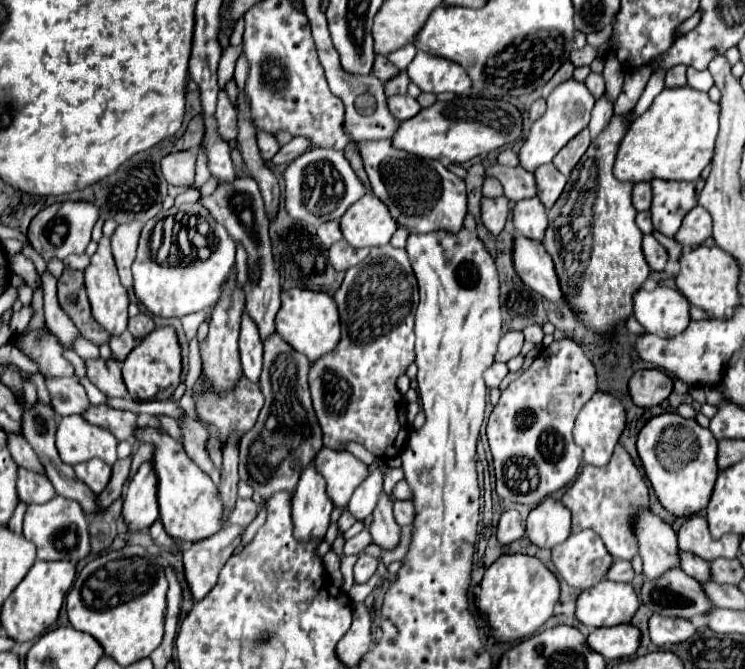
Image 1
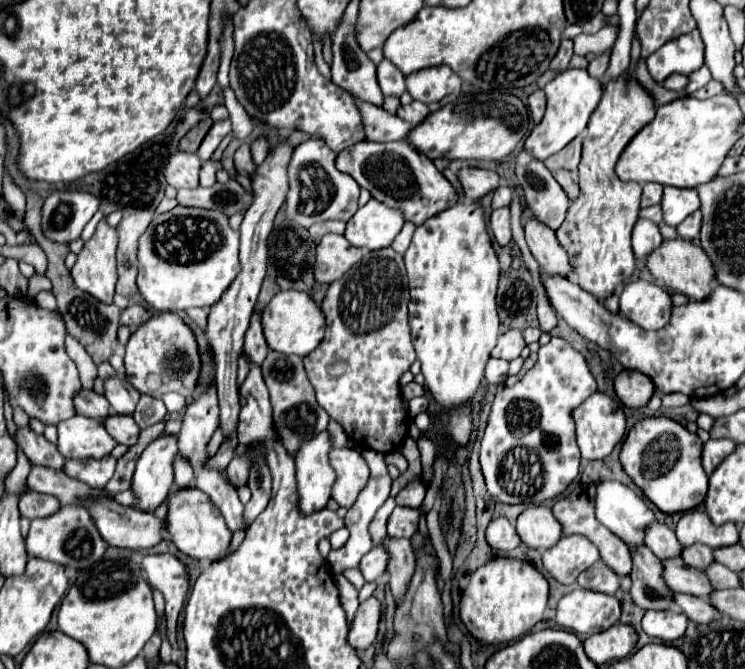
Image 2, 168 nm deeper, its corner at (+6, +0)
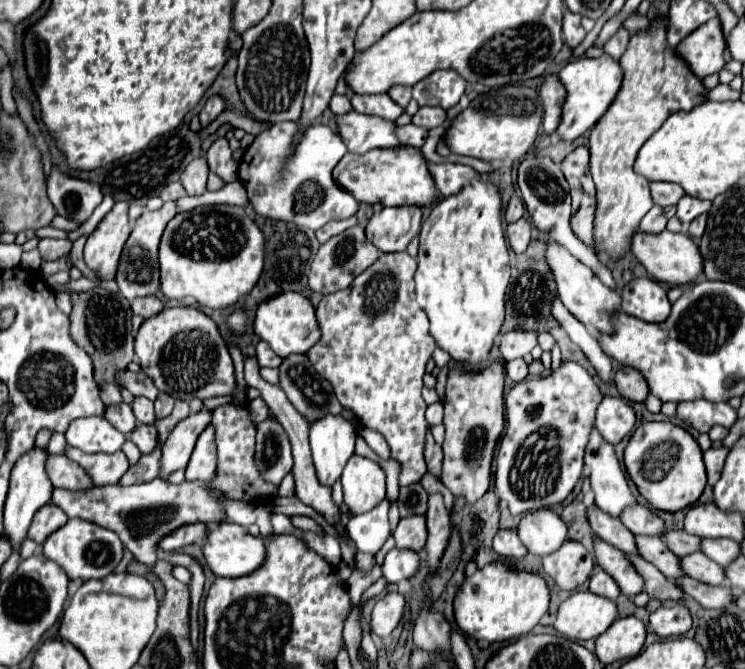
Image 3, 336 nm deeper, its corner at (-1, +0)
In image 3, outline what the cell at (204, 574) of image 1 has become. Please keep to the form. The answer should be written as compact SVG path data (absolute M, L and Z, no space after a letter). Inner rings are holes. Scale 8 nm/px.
M267 417L257 425L257 467L265 481L279 485L293 467L291 445L285 429L275 417Z

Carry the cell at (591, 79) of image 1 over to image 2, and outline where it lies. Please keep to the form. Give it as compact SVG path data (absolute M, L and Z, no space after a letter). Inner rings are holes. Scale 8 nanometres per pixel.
M610 51L594 57L594 59L590 61L590 65L588 65L588 73L590 73L594 79L600 79L600 77L604 75L606 67L608 67L608 61L610 61Z

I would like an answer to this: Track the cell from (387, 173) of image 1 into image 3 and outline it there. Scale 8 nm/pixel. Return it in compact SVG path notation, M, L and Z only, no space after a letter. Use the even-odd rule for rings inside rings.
M399 147L399 149L373 149L365 155L347 153L337 167L333 169L333 179L337 185L345 187L347 193L357 197L359 203L367 205L383 205L383 207L399 207L399 205L419 205L427 207L433 205L437 199L437 187L427 171L425 157L421 151L413 147Z

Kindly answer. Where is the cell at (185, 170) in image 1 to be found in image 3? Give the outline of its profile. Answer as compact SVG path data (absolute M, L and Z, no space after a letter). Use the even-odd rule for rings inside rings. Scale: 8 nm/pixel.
M203 157L193 159L187 169L181 173L181 183L187 191L189 197L193 195L203 195L207 189L207 175L209 175L209 167L207 161Z

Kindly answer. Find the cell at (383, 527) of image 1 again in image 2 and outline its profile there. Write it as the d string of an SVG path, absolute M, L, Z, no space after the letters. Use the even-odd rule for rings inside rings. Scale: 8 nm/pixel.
M386 535L386 539L382 541L382 547L386 549L386 553L390 553L388 573L390 573L392 595L396 599L402 599L408 589L408 583L414 575L414 567L416 567L412 543L410 543L410 539L396 539L396 537L392 539L390 535Z

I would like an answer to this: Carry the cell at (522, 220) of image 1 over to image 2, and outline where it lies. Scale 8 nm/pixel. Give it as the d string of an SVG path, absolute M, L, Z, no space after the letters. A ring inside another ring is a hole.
M532 217L524 225L524 233L532 255L546 273L560 273L560 275L570 273L568 255L554 239L552 229L546 229L546 225L542 225L536 217Z

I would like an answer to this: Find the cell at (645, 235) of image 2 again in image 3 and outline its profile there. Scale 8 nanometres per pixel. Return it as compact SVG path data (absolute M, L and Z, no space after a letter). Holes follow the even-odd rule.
M653 205L647 211L647 215L641 219L641 231L643 233L661 233L665 229L665 223L667 223L667 219L663 215L663 209Z

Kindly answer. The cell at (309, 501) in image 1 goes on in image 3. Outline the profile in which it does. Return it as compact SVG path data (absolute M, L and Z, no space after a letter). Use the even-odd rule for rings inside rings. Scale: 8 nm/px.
M321 417L311 425L311 451L317 477L323 485L333 485L349 457L355 453L357 431L345 417Z

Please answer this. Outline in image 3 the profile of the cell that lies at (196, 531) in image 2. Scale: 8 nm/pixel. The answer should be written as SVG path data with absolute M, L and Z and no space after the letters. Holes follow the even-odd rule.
M235 523L207 525L209 541L203 545L203 553L209 569L217 577L243 577L261 567L265 559L265 545L261 537L249 535L249 531Z

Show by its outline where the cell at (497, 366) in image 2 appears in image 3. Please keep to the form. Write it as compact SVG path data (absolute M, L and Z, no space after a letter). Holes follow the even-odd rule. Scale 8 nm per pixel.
M513 359L513 361L507 361L505 363L505 373L511 381L519 383L519 381L525 381L527 375L529 375L529 369L527 369L527 363L525 359Z

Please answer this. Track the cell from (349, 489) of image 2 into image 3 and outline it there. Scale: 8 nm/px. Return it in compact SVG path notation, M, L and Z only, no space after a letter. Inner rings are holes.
M353 455L341 481L345 503L353 513L367 513L385 499L385 471L371 459Z

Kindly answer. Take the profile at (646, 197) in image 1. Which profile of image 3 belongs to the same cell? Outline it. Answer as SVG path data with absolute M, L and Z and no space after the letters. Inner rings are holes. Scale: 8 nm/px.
M651 183L651 197L659 207L677 205L683 195L685 191L675 183Z

